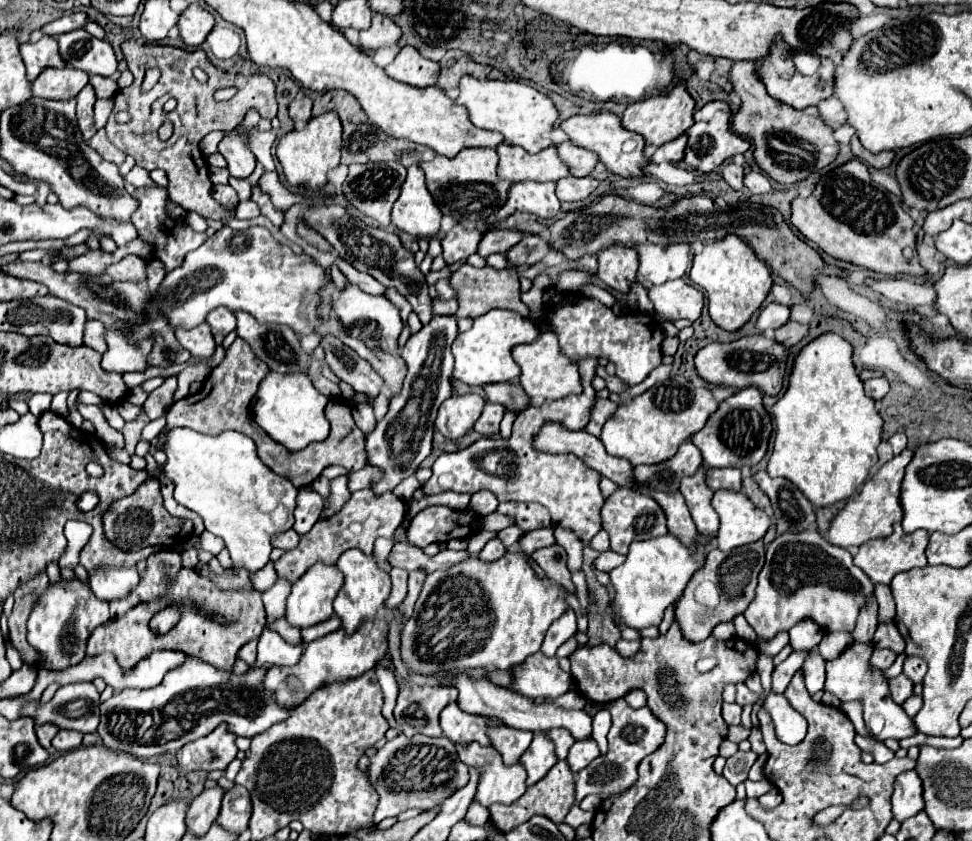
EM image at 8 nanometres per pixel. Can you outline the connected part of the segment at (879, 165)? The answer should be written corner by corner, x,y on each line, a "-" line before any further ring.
852,137
852,153
854,153
854,157
858,157
860,161
864,161
866,165
870,165
870,167
874,167
874,169
884,169
884,167
888,167
888,165
892,163
892,159
894,159
894,153
892,153
892,151
884,151
884,153
878,153
878,155
868,153
866,149
862,149
858,137

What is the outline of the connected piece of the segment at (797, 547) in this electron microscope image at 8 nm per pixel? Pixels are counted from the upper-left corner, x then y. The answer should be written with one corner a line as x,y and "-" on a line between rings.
808,529
804,533
784,533
776,537
766,549
766,563
758,577
756,597
744,611
744,617
750,623
750,627
758,633
758,637
764,641
770,641
780,631
790,631
802,619
816,621
824,631
852,631
858,611
872,595
872,581
866,577
862,569
858,569
852,563
852,555
846,549
830,545
816,529

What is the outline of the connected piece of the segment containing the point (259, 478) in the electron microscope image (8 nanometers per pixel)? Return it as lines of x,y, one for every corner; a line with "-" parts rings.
172,429
166,435
168,457
164,475
174,481
174,499
204,519
206,531
224,539
236,569
258,571
270,561
270,537
292,527
298,489
258,459
256,445
238,431
200,435
190,429

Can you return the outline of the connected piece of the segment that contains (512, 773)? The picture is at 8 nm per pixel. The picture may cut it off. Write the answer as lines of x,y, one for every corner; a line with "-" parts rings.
470,743
468,747
458,745
458,755
468,767
474,763
478,769
482,769
476,799
484,807
490,807
492,803
510,805
524,795
526,771
522,763
504,765
502,755
494,747
482,747
478,743

